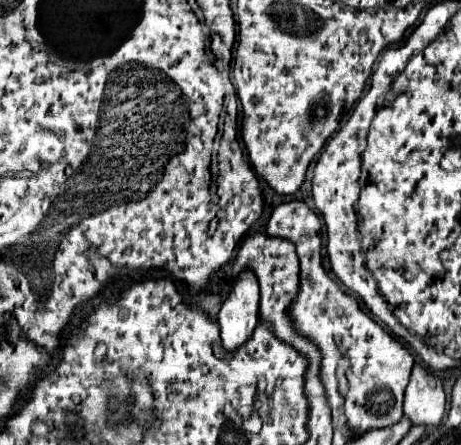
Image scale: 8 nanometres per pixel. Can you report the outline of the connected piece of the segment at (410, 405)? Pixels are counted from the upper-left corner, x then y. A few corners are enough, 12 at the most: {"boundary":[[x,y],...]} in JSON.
{"boundary":[[415,365],[405,389],[411,425],[437,427],[445,413],[439,377]]}

